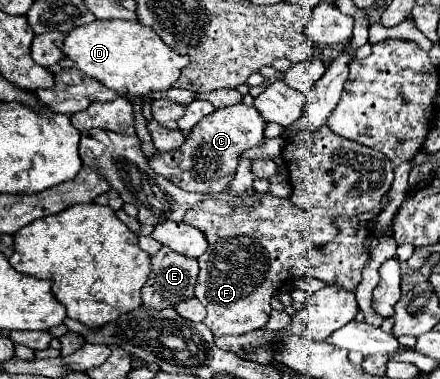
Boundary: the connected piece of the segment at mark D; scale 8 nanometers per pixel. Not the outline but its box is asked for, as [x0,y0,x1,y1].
[60,20,188,98]

